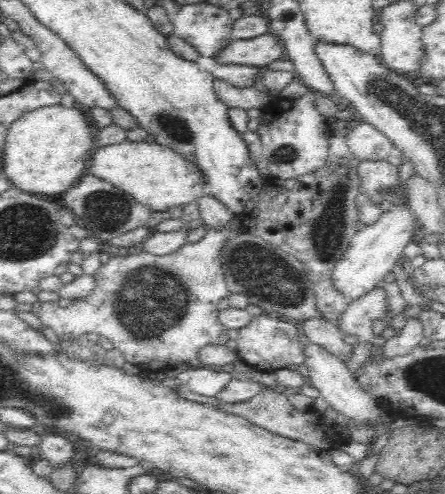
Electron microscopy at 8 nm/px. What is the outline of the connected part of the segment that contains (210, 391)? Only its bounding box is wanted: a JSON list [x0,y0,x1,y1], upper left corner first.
[177,367,235,398]

